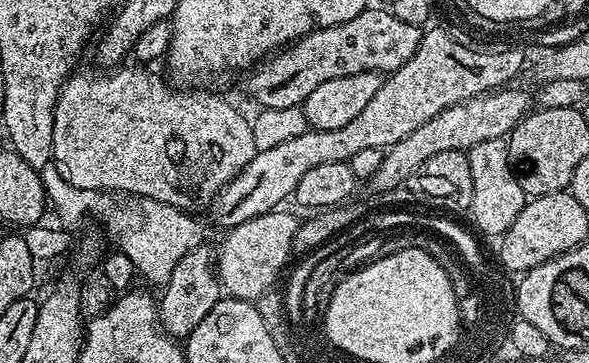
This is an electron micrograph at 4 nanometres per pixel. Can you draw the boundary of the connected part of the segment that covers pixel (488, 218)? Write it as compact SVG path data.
M506 139L481 141L481 145L473 145L471 151L466 152L469 161L469 173L473 173L473 201L469 208L469 215L475 218L475 223L487 235L502 237L517 221L517 213L528 201L528 195L521 189L515 171L511 167L511 158Z

